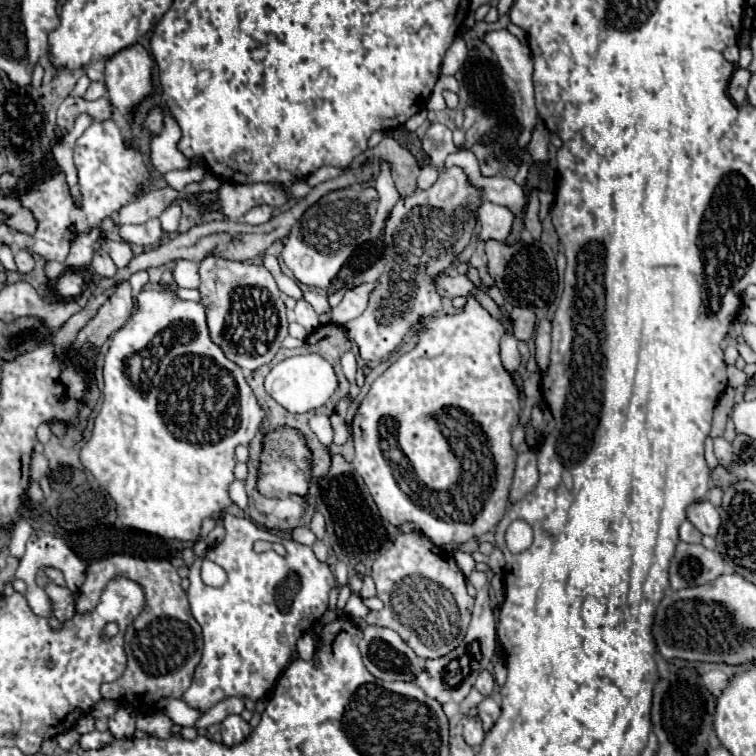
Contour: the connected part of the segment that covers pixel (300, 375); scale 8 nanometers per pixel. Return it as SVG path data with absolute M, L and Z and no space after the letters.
M319 354L293 356L271 368L271 372L265 378L265 390L287 412L303 414L303 412L321 408L333 396L333 392L337 390L337 376L335 376L333 366Z

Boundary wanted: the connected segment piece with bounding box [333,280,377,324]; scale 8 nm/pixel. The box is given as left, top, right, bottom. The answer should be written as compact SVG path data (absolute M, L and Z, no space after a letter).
M363 280L359 284L347 288L341 304L333 310L333 322L347 324L349 320L357 318L365 310L365 304L369 304L369 296L371 296L373 288L377 288L377 280L371 280L371 282Z

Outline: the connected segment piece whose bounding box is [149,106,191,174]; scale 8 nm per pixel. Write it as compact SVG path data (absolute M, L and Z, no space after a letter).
M163 108L163 128L161 134L153 134L149 138L149 148L151 148L151 162L155 170L161 174L169 170L187 170L191 166L191 160L177 148L179 138L181 138L181 128L175 122L173 114Z

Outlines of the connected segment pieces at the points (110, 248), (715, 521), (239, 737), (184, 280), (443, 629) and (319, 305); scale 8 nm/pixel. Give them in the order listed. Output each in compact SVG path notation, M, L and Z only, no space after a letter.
M103 238L103 248L105 248L107 254L111 256L111 260L117 264L117 268L125 268L125 264L129 264L129 260L133 258L131 244L127 244L127 242L123 242L123 240Z
M699 500L689 504L687 508L687 520L701 532L701 534L709 534L715 536L721 524L719 512L717 508L709 502L709 500Z
M227 716L221 722L221 734L223 734L225 746L237 746L249 738L251 728L241 716Z
M177 260L173 268L173 280L177 286L199 286L197 264L191 260Z
M419 530L399 532L393 546L373 562L371 578L385 608L369 612L367 624L395 630L421 658L441 658L463 642L475 598L469 596L465 576L445 548L435 546Z
M303 290L303 294L305 294L305 300L315 308L317 314L321 314L323 310L327 310L327 296L319 294L317 290Z

